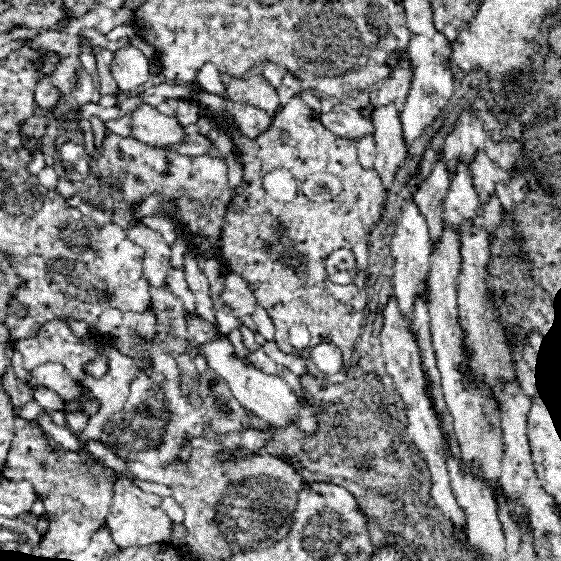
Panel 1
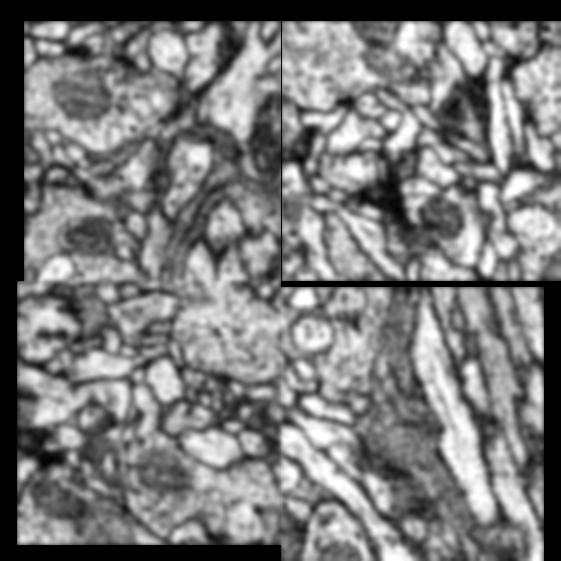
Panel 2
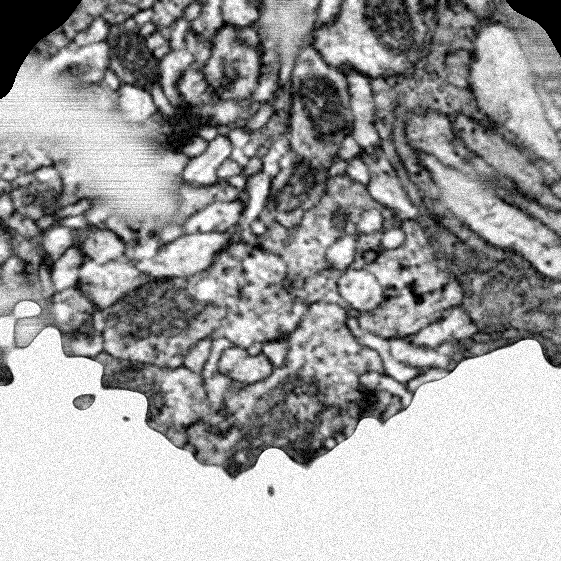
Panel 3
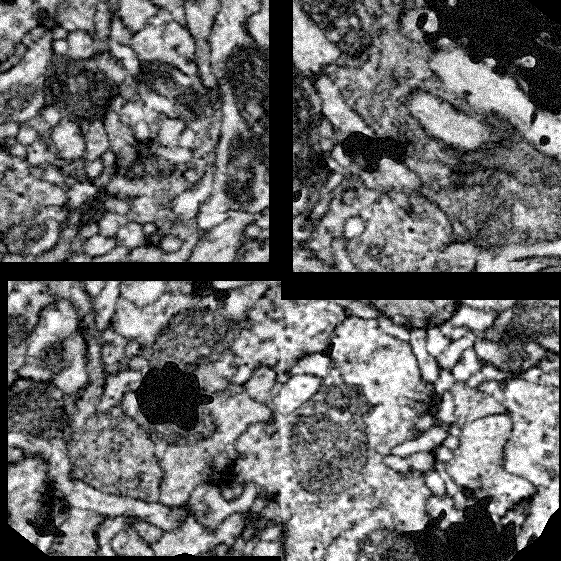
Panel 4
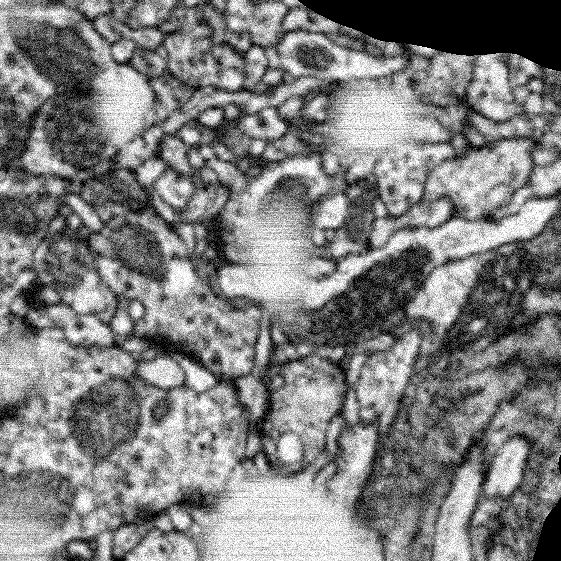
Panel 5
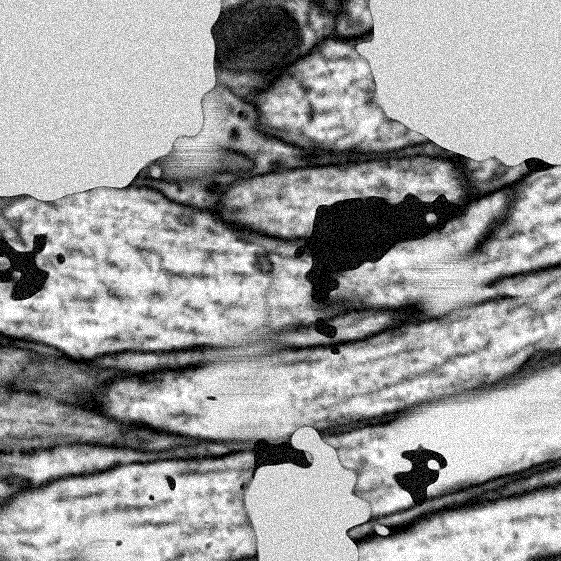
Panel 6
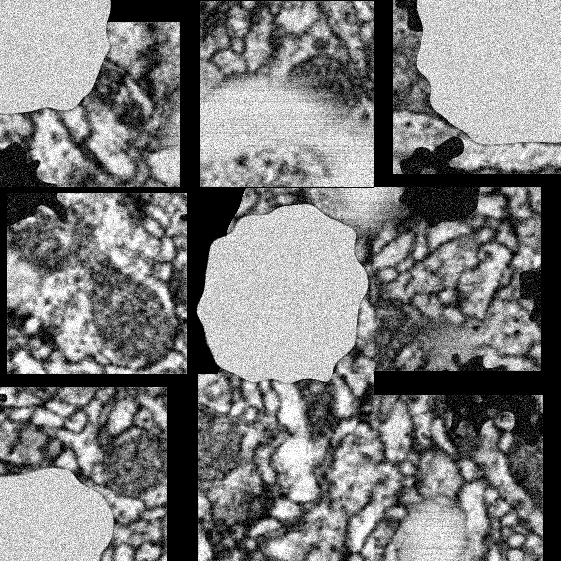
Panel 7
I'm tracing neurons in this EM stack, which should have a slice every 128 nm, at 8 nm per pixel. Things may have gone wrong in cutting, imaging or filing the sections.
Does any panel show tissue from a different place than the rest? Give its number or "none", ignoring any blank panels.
6

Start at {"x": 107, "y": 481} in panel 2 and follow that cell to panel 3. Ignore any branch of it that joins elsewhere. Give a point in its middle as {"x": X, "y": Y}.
{"x": 87, "y": 343}

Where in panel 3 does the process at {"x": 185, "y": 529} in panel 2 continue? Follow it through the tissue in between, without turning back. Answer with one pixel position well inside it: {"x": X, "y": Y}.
{"x": 199, "y": 354}

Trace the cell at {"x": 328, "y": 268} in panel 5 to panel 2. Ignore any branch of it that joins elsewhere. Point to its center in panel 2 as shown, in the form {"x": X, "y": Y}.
{"x": 253, "y": 443}

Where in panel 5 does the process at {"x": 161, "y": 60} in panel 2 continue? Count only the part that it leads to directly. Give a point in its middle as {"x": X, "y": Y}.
{"x": 428, "y": 130}

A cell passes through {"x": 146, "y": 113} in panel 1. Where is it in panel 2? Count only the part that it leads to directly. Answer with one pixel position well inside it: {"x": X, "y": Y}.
{"x": 214, "y": 447}

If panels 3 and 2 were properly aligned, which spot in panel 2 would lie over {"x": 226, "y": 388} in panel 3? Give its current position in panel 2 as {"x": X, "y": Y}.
{"x": 446, "y": 63}

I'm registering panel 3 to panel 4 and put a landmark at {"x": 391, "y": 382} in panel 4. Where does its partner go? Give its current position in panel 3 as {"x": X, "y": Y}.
{"x": 355, "y": 380}

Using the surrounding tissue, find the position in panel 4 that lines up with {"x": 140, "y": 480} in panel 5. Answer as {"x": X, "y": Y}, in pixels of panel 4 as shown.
{"x": 400, "y": 448}

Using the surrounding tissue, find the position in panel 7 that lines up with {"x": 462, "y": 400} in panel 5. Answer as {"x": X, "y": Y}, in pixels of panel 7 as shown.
{"x": 401, "y": 60}

